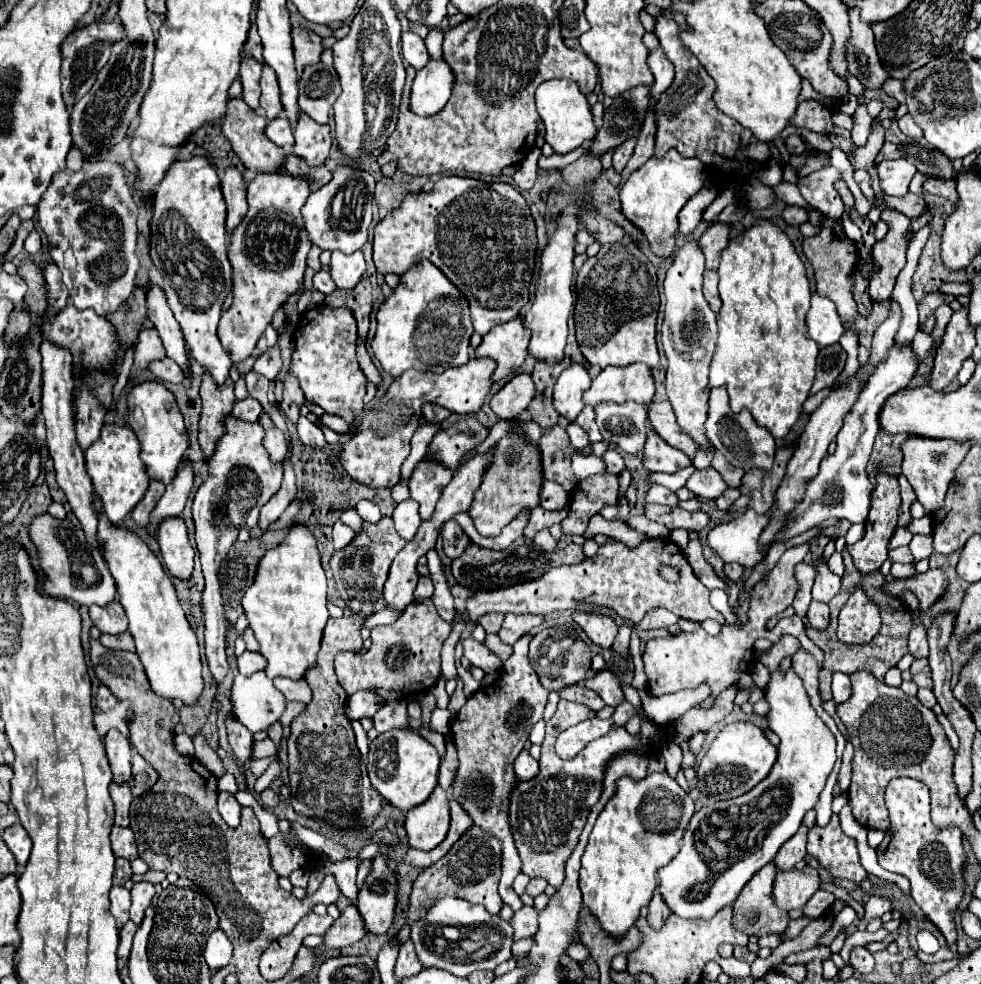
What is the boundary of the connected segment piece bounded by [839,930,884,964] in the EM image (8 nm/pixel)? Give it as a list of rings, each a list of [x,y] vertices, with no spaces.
[[[867,930],[854,932],[852,935],[846,938],[844,946],[839,952],[840,956],[846,962],[846,964],[848,964],[850,951],[855,946],[865,946],[866,944],[872,941],[881,941],[884,939],[884,938],[876,938],[876,936],[878,936],[878,930],[873,933],[868,932]]]

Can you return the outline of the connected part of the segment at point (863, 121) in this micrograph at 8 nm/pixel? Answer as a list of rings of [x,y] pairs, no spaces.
[[[859,105],[854,117],[854,126],[851,130],[851,137],[855,145],[865,146],[870,134],[870,127],[873,118],[866,111],[866,106]]]

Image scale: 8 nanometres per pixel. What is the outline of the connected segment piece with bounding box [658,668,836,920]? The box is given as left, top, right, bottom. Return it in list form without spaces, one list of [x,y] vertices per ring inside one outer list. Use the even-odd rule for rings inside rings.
[[[778,668],[776,672],[772,672],[770,682],[766,686],[766,702],[770,706],[766,714],[768,728],[780,736],[778,760],[772,766],[772,772],[760,784],[756,784],[752,792],[746,792],[744,796],[736,800],[722,800],[722,802],[716,802],[712,806],[698,810],[684,832],[680,852],[670,864],[658,870],[658,890],[662,894],[662,900],[668,904],[670,912],[680,918],[710,920],[720,908],[732,904],[738,898],[744,884],[762,866],[772,862],[778,850],[782,848],[782,844],[796,834],[796,830],[802,824],[804,814],[810,808],[814,808],[814,804],[818,802],[818,796],[824,790],[826,780],[834,768],[834,762],[836,762],[834,734],[812,708],[804,682],[796,674],[794,668],[788,668],[788,670]]]

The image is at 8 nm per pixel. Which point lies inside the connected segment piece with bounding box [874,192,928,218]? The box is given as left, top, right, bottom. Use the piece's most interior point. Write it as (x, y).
(913, 206)

